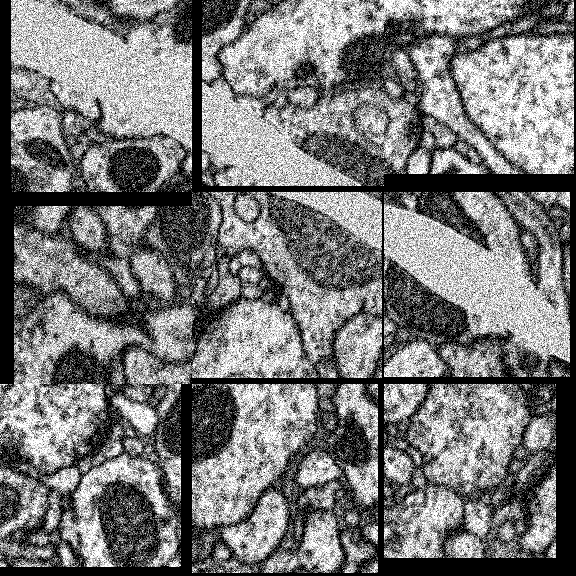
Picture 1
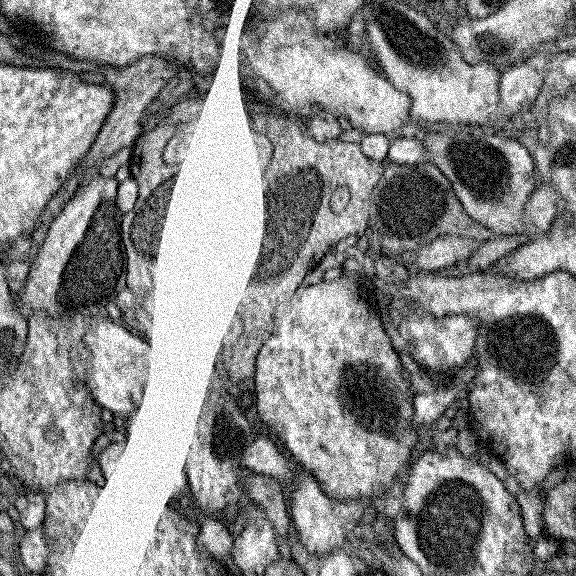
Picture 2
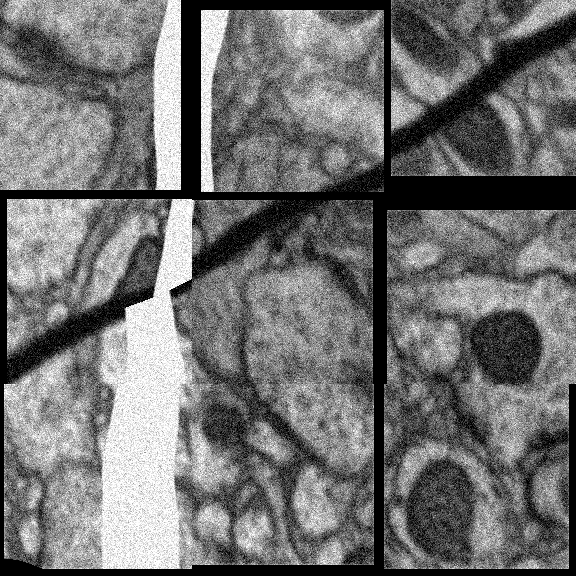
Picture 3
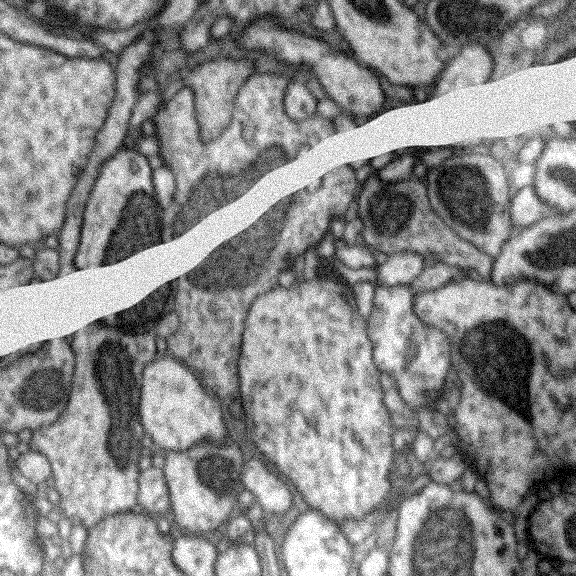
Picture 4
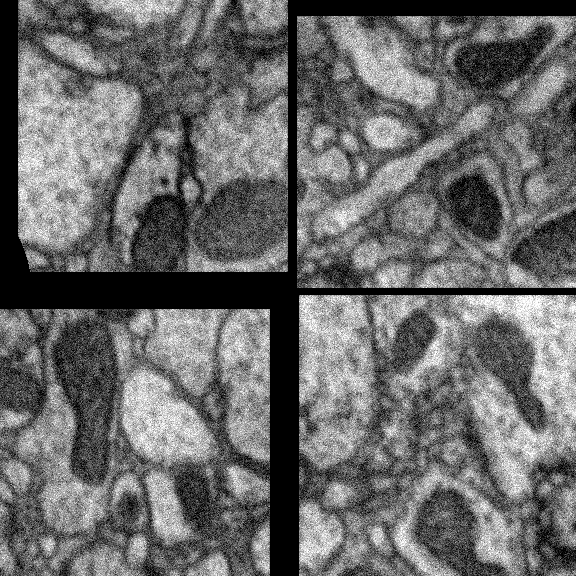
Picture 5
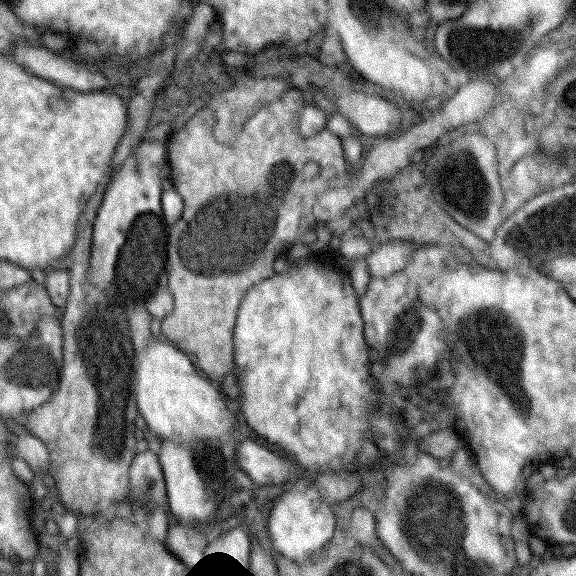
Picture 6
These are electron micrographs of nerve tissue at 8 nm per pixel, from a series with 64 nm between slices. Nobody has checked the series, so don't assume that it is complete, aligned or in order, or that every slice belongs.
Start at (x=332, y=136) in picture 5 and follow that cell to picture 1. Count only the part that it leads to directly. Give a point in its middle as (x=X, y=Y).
(x=304, y=97)

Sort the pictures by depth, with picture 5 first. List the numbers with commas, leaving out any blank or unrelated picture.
5, 6, 4, 3, 2, 1

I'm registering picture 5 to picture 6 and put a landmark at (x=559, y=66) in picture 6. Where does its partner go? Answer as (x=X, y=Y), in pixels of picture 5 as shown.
(x=568, y=82)

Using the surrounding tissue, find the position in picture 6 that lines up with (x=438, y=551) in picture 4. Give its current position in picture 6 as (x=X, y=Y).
(x=426, y=519)

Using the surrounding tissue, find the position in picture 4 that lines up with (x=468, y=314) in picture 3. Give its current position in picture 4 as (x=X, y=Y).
(x=453, y=322)

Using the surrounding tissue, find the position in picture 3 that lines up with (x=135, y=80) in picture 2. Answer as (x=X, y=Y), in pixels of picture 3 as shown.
(x=132, y=94)

